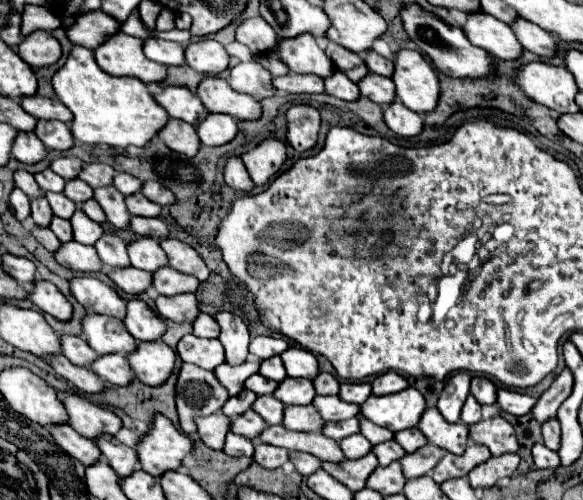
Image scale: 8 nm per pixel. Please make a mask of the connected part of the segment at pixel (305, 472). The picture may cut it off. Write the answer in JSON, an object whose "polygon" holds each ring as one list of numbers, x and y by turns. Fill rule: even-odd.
{"polygon":[[292,452,290,462,296,466,296,472,300,472,302,476,310,476,322,466,320,460,316,460,312,454,306,454,306,452]]}

